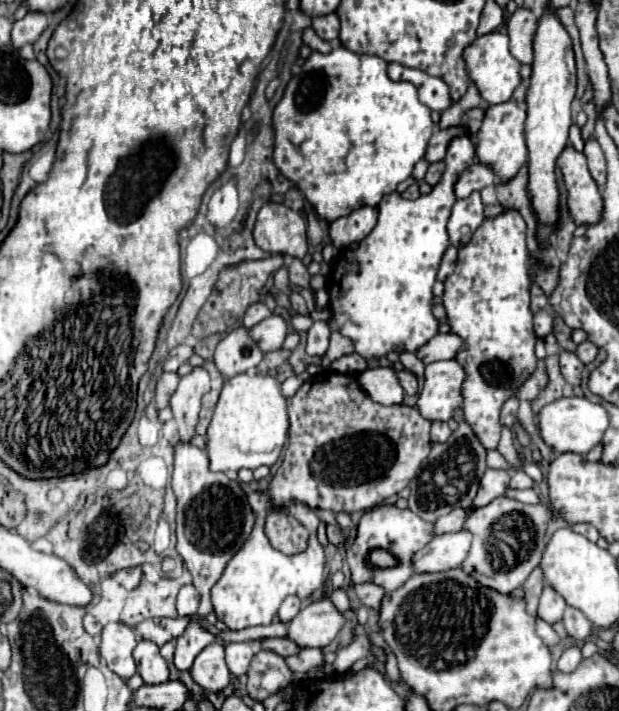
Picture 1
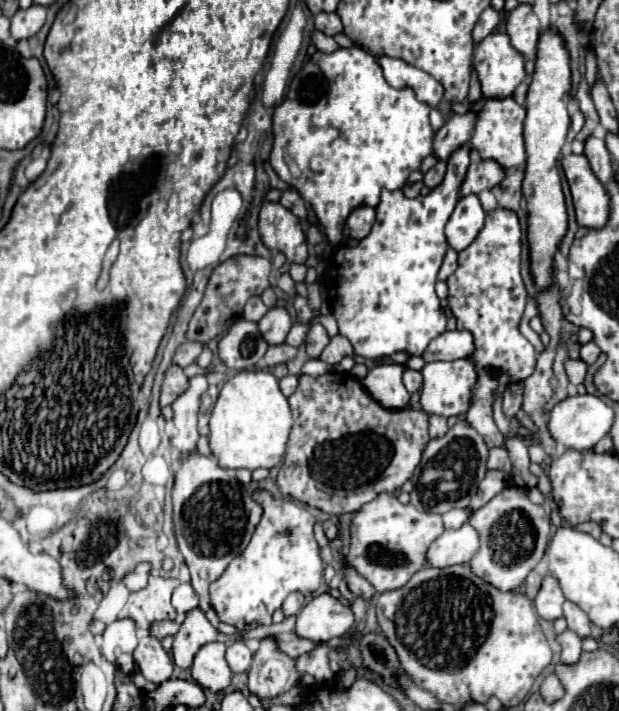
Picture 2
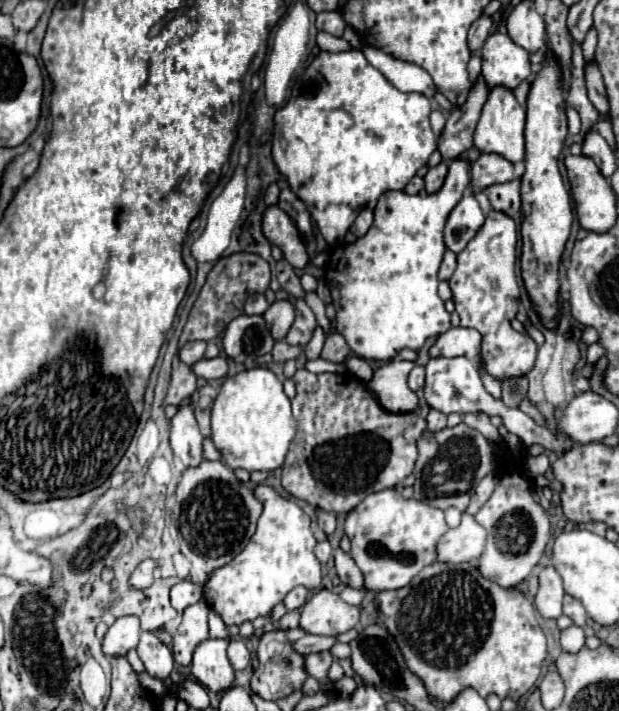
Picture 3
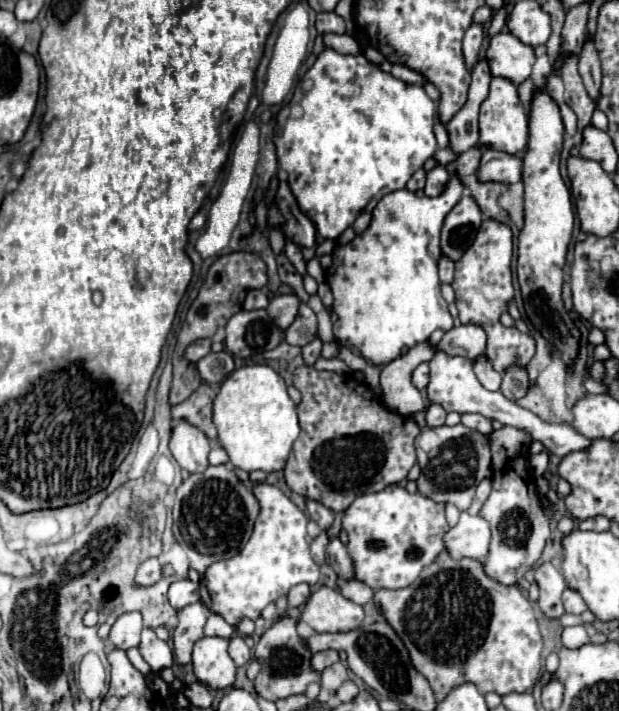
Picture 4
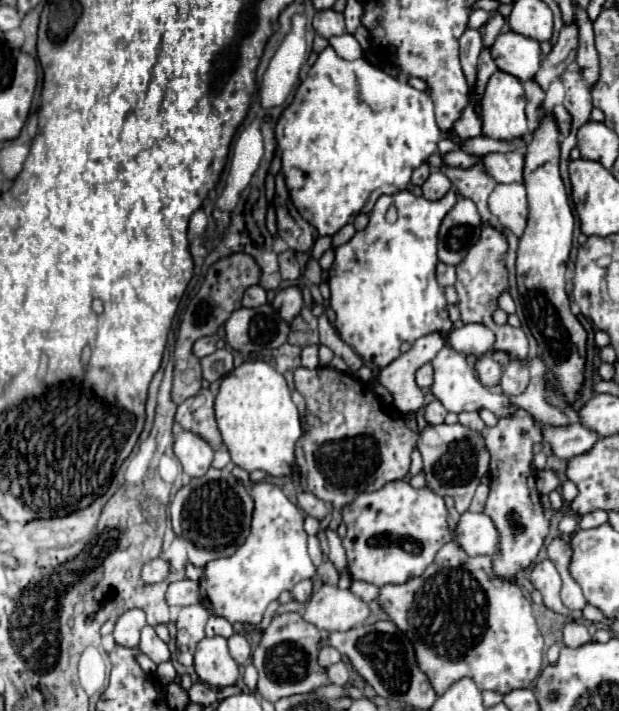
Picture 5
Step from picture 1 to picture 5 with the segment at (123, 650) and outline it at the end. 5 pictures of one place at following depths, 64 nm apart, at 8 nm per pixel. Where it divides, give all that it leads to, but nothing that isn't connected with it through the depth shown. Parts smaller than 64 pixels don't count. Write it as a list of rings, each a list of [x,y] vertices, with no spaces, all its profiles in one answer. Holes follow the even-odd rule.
[[[138,608],[126,610],[114,628],[114,638],[122,646],[138,646],[140,642],[140,630],[146,626],[146,616]]]

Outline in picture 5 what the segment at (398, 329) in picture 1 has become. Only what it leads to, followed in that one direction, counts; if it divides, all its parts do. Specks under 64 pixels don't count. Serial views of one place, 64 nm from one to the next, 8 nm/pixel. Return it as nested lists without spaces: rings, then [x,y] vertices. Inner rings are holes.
[[[410,190],[384,194],[376,202],[368,226],[356,232],[350,242],[336,248],[336,260],[330,268],[328,280],[328,284],[332,282],[330,306],[336,312],[336,328],[340,332],[340,338],[360,354],[364,364],[384,368],[400,356],[402,342],[414,342],[416,338],[422,338],[438,328],[452,328],[442,288],[436,282],[436,242],[438,228],[454,202],[456,192],[452,190],[438,202],[428,202],[422,196],[414,196]],[[390,208],[396,208],[394,222],[386,218]]]

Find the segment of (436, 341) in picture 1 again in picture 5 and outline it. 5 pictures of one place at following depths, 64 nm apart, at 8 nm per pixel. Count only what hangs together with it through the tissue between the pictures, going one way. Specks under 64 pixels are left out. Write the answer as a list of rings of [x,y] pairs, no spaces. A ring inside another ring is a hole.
[[[466,324],[454,328],[450,334],[450,346],[462,354],[486,354],[492,350],[496,334],[486,324]]]

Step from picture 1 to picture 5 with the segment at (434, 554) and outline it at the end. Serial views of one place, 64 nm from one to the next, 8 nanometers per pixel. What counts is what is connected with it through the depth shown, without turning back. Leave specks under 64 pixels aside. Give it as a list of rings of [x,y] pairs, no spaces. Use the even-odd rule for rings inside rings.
[[[464,512],[454,530],[454,540],[468,556],[494,556],[498,552],[500,534],[490,516]]]

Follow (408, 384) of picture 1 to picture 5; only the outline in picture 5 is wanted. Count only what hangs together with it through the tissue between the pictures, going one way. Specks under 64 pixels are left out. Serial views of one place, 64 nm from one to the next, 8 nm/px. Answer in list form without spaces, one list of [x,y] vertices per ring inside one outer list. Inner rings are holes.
[[[424,364],[424,366],[416,372],[416,382],[418,382],[420,388],[430,388],[430,386],[432,386],[432,380],[434,380],[432,364]]]

